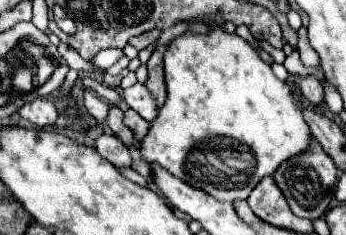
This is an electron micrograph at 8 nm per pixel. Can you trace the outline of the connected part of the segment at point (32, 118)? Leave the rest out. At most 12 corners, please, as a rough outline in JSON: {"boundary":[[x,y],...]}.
{"boundary":[[47,98],[27,102],[17,114],[35,126],[53,126],[57,108]]}

